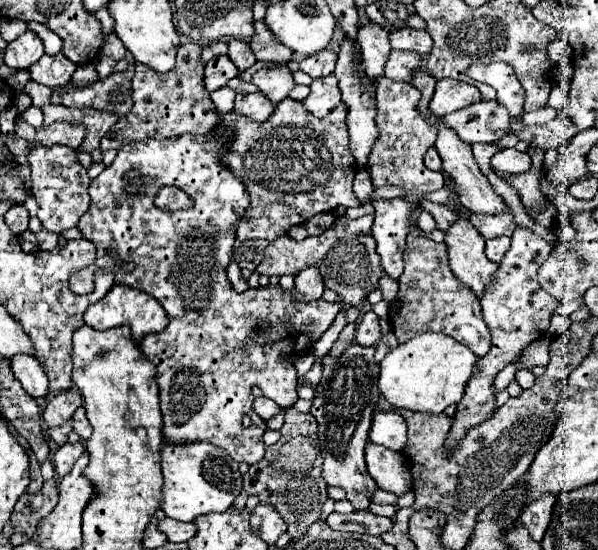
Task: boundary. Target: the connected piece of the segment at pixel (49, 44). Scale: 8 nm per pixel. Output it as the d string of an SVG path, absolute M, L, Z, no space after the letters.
M29 21L27 27L29 27L31 31L35 31L35 33L41 37L41 41L45 43L45 53L55 55L55 53L61 51L63 41L61 41L53 31L49 31L45 25L41 25L41 23L37 23L37 21Z

